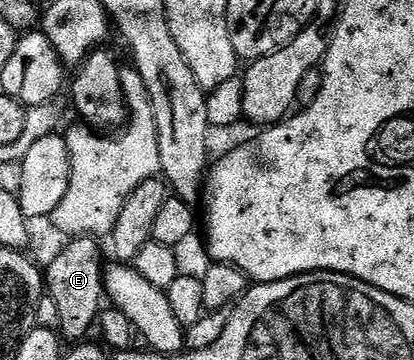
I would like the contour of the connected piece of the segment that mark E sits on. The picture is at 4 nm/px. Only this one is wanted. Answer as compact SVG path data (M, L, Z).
M75 236L55 254L55 259L45 266L45 293L53 296L57 304L61 328L58 333L68 343L79 344L90 330L96 329L99 315L105 306L103 276L105 261L100 239L95 236Z

